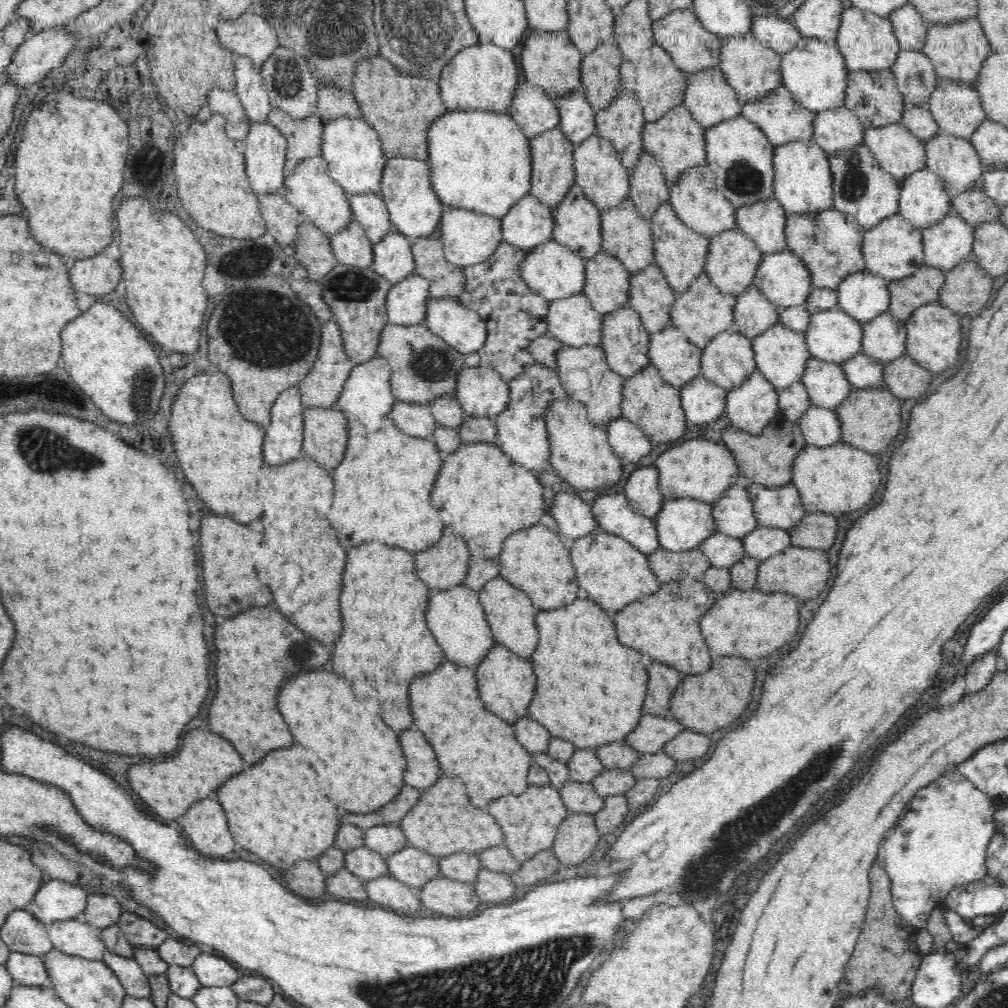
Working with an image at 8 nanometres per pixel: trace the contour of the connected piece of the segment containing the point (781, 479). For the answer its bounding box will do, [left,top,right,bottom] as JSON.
[720,414,806,487]

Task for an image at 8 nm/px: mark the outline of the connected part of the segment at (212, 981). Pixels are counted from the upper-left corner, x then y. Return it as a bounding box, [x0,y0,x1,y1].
[191,953,241,987]

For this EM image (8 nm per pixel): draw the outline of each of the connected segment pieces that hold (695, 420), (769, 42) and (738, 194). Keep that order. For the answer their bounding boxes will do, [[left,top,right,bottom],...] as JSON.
[[678,374,728,424],[750,15,803,55],[704,116,773,206]]

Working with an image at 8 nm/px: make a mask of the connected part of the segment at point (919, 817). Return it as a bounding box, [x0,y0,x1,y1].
[879,770,996,930]

